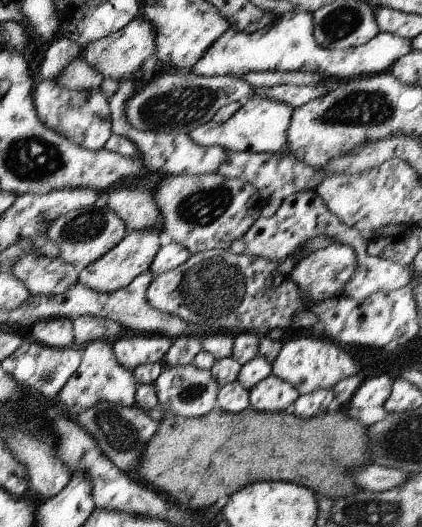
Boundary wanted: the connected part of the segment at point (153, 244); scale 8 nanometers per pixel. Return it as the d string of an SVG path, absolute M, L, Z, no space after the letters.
M145 228L145 230L133 230L126 234L113 248L109 249L101 258L91 264L84 266L78 273L77 284L109 294L117 289L125 288L138 274L146 273L157 250L159 250L159 233L157 228Z

